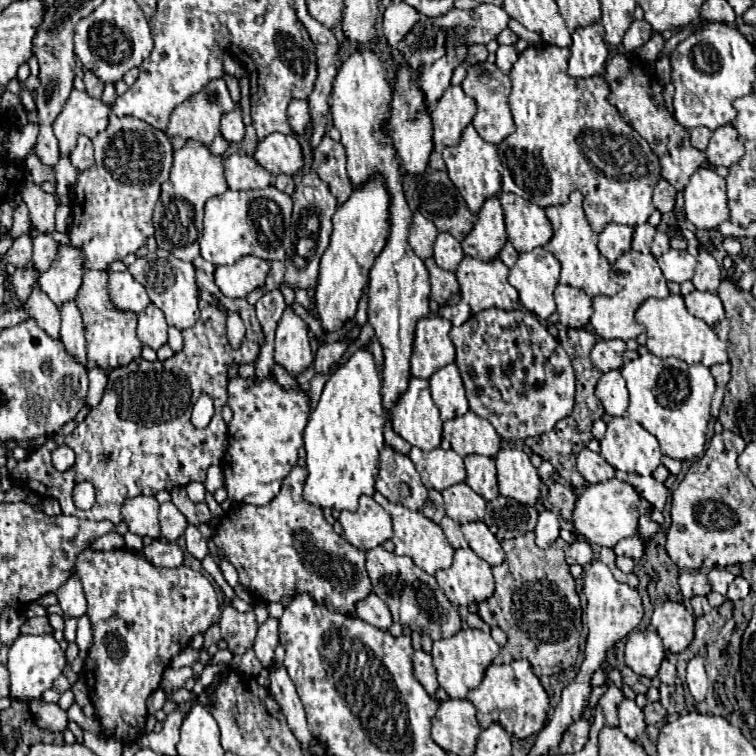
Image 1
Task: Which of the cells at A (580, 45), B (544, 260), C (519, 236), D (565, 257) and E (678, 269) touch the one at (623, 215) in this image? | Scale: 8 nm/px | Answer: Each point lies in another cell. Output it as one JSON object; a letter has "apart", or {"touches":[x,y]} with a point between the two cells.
{"A":{"touches":[575,76]},"B":"apart","C":{"touches":[523,198]},"D":{"touches":[582,208]},"E":"apart"}

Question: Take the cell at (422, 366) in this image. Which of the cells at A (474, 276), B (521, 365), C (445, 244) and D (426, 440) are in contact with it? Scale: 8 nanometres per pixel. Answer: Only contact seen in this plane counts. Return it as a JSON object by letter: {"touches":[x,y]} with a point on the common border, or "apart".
{"A":{"touches":[446,318]},"B":{"touches":[452,343]},"C":"apart","D":{"touches":[419,377]}}

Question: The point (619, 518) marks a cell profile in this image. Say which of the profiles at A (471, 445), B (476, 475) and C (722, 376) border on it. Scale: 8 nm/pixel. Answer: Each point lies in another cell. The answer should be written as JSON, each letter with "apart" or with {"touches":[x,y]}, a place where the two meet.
{"A":"apart","B":"apart","C":"apart"}

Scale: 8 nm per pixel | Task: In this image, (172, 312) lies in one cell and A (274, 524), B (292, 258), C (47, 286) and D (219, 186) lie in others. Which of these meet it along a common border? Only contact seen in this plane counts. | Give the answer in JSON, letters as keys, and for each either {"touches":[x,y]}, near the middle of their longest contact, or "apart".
{"A":"apart","B":"apart","C":"apart","D":{"touches":[174,254]}}

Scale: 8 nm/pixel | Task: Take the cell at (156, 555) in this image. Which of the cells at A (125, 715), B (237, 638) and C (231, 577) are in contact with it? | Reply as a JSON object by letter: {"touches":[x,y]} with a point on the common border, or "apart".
{"A":{"touches":[159,566]},"B":"apart","C":"apart"}

